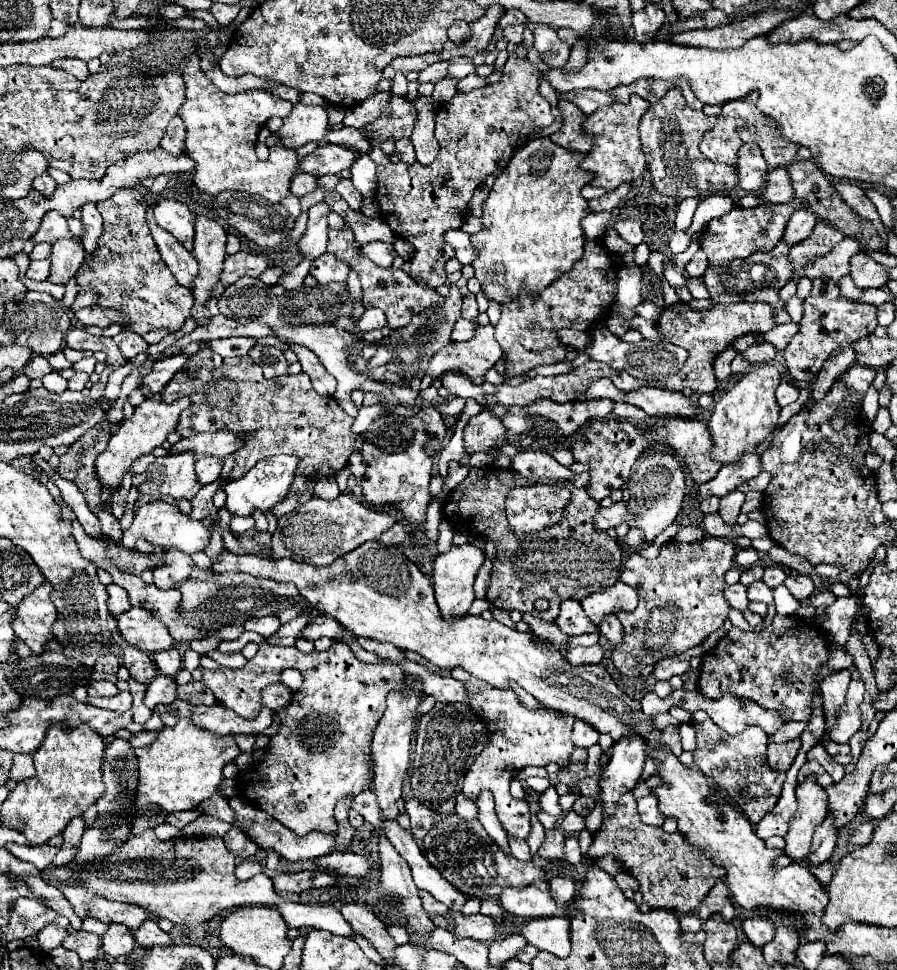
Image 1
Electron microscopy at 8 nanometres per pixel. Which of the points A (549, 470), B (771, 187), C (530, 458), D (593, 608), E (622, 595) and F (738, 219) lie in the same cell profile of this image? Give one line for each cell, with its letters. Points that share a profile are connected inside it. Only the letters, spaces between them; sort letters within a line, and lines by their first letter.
A C
B
D E
F

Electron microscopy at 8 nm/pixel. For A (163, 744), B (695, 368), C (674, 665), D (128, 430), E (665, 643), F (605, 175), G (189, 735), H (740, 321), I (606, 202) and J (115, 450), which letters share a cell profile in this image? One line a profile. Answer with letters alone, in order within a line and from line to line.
A G
B H
C
D J
E
F
I

